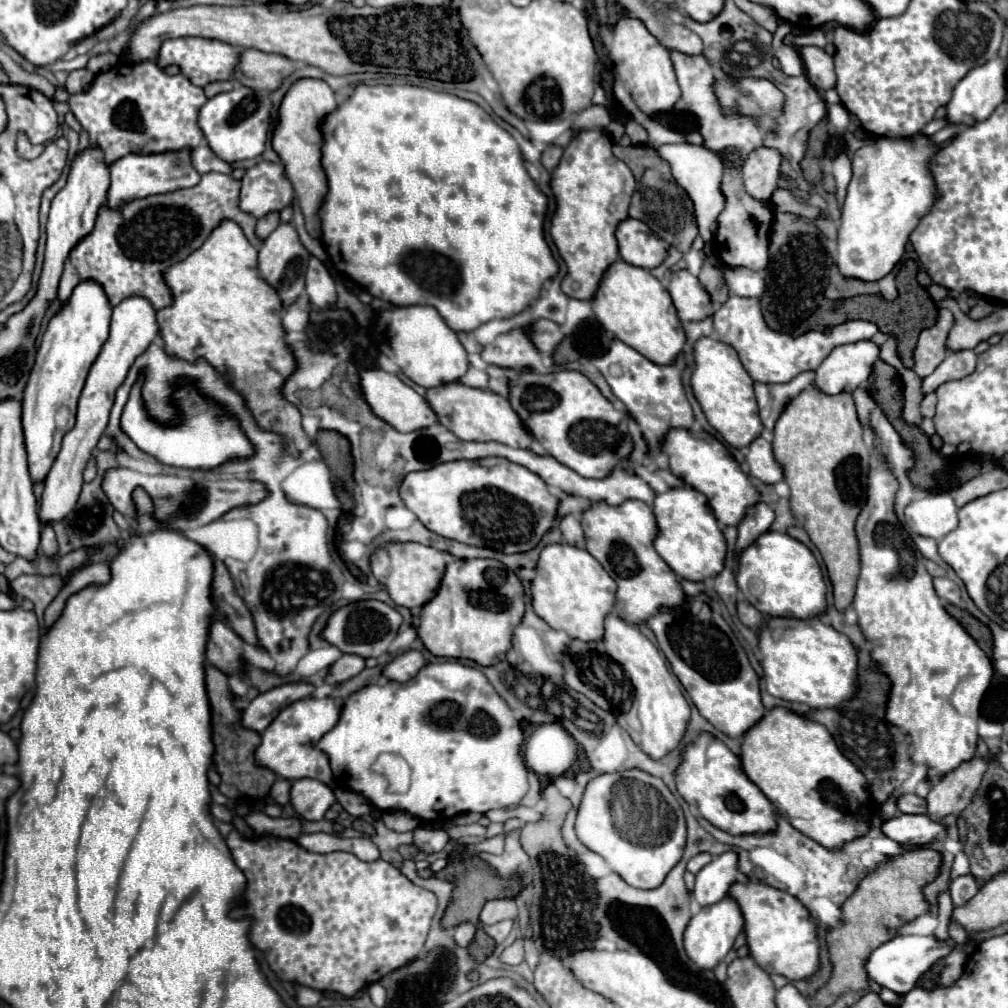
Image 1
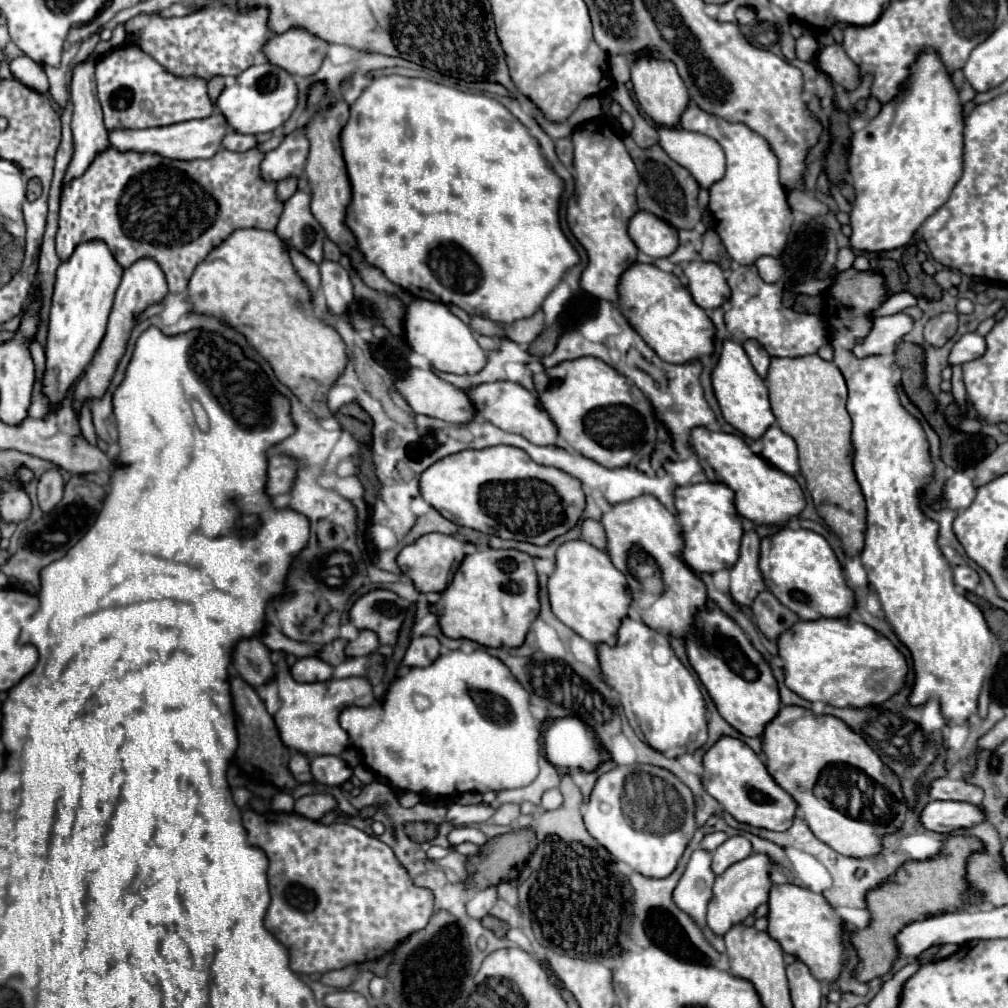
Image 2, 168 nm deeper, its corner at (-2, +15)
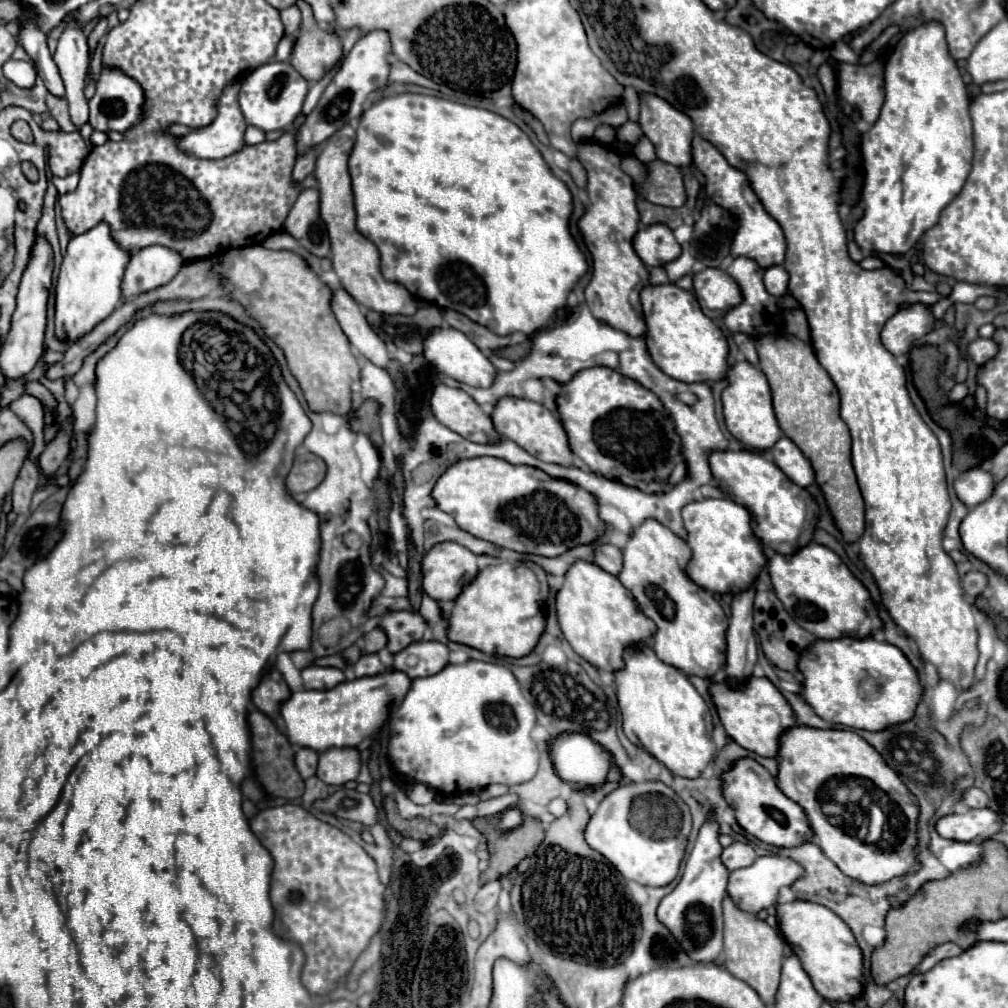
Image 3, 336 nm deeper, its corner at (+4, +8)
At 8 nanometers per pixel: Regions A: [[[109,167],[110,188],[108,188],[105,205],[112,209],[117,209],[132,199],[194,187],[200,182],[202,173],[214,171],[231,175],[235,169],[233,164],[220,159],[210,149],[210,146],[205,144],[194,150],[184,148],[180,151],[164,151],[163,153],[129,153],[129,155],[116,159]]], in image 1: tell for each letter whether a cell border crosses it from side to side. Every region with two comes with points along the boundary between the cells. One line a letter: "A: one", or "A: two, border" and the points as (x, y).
A: two, border (191, 150), (190, 158), (192, 164), (201, 173)

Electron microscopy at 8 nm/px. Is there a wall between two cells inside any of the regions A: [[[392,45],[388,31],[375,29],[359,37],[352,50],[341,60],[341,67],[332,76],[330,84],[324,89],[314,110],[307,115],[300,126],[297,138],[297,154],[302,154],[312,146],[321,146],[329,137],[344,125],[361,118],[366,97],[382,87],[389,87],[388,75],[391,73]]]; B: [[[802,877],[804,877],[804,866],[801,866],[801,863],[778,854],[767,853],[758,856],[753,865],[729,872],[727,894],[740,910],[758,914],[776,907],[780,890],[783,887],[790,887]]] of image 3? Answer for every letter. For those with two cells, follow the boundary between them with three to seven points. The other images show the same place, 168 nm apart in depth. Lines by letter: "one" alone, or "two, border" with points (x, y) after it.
A: one
B: one

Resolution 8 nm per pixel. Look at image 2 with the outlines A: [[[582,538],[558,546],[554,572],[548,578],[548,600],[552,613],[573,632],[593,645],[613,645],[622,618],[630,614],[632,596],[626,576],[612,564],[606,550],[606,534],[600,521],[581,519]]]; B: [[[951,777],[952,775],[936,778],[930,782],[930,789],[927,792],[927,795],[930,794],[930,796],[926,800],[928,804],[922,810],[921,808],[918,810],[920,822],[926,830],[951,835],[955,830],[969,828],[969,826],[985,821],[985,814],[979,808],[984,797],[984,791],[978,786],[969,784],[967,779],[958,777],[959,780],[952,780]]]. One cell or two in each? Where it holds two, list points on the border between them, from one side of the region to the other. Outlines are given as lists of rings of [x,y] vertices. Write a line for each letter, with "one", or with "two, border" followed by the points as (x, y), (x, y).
A: two, border (581, 539), (593, 545), (604, 551)
B: two, border (928, 800), (967, 801), (978, 806)

